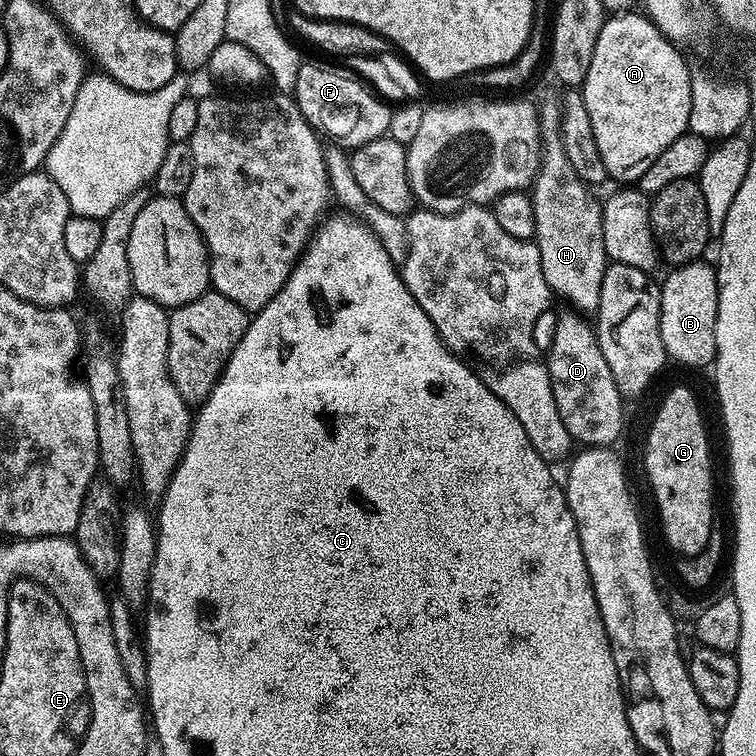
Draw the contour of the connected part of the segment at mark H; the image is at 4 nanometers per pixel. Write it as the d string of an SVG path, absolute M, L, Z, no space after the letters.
M548 100L538 108L540 119L540 168L536 178L530 185L530 195L534 206L536 219L536 234L534 243L538 246L542 258L542 274L546 278L548 287L557 297L560 296L568 304L573 304L575 311L580 314L595 313L602 298L602 280L609 266L606 254L606 242L602 236L602 216L604 210L601 201L592 197L593 189L585 184L578 174L574 174L574 166L570 166L570 158L566 158L566 146L560 137L561 105Z

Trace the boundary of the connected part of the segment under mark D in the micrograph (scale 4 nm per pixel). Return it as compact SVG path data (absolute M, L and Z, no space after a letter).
M572 314L569 320L560 320L552 332L552 353L546 359L546 367L552 376L554 400L558 414L570 430L573 441L582 446L607 448L615 445L615 440L624 432L625 397L610 374L606 357L596 344L593 327Z

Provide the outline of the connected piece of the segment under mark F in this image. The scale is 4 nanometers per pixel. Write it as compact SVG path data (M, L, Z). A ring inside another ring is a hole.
M301 63L294 99L314 131L325 137L328 135L329 141L348 150L374 142L385 135L390 126L392 108L355 72L344 66L335 68L332 64Z

